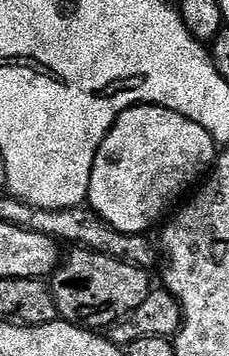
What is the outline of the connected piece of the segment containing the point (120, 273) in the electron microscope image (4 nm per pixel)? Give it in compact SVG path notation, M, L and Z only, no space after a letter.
M74 248L73 253L64 258L51 274L51 288L57 316L62 321L70 321L73 325L79 325L94 331L108 330L110 325L114 325L119 319L126 317L143 299L147 299L151 288L149 282L150 274L143 269L136 269L119 259L111 259L102 253L96 253L90 249Z

